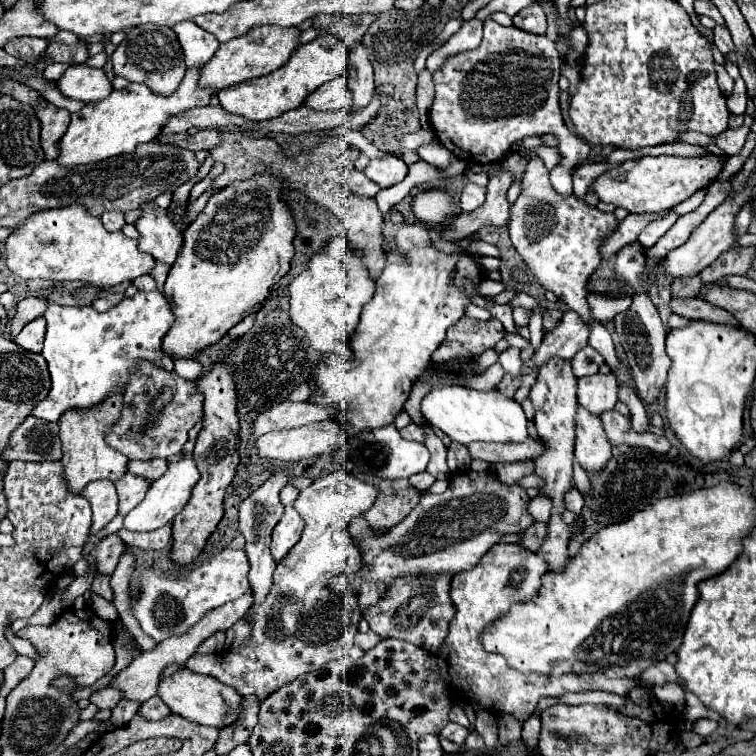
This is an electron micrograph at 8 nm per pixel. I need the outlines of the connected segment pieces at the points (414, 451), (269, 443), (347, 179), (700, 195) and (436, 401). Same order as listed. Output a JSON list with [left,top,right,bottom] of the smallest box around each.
[[347,424,429,480],[257,420,345,462],[343,170,381,196],[675,186,709,214],[421,386,529,442]]

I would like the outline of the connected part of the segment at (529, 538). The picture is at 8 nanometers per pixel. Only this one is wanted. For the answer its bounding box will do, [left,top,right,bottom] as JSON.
[519,522,545,552]

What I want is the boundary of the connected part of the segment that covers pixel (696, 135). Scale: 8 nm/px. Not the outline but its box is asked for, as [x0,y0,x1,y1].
[683,132,715,146]

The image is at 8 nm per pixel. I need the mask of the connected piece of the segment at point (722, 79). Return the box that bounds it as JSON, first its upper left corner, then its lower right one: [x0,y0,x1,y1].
[715,62,735,96]

